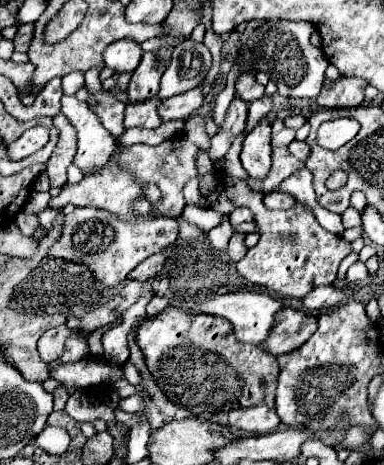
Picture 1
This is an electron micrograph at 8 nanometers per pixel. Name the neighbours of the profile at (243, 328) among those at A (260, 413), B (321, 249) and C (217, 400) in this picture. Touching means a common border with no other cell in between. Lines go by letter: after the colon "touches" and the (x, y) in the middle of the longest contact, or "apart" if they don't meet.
A: apart
B: touches (269, 292)
C: touches (232, 328)

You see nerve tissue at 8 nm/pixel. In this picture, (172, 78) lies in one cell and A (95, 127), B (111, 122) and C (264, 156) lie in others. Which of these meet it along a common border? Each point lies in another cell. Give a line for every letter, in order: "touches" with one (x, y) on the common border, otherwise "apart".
A: apart
B: apart
C: apart

